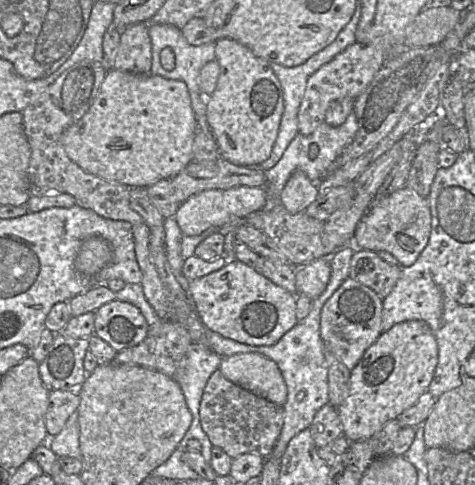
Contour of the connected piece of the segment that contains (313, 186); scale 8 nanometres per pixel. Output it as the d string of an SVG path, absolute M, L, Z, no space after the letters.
M296 170L280 193L279 203L292 214L304 212L318 195L318 183L312 182L304 172Z

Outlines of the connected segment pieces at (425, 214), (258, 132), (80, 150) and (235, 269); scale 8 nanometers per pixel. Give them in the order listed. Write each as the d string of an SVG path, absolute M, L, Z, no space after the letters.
M405 186L391 194L383 196L379 202L373 200L369 210L357 225L354 235L354 246L369 251L386 251L399 261L401 267L413 265L420 253L427 246L431 233L431 212L427 197L422 197L416 191Z
M222 38L215 43L215 56L220 66L216 89L207 98L206 117L222 158L239 166L255 166L266 161L271 154L278 135L280 120L284 111L281 84L274 74L271 64L253 54L241 43Z
M106 71L88 111L62 135L69 158L88 173L131 188L171 179L193 160L196 118L183 81L158 75Z
M228 259L227 264L217 271L191 280L189 289L195 304L195 310L205 328L239 343L274 345L298 323L296 318L296 294L277 286L253 267L235 259Z

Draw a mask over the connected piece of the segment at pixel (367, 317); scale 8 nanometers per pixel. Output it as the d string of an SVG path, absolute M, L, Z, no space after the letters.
M348 277L322 308L320 336L324 348L352 371L382 333L382 309L383 299L375 291Z

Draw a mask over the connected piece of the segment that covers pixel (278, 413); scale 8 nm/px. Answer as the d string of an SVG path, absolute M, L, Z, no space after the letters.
M217 369L204 388L200 402L200 421L212 445L222 448L231 458L254 452L267 458L281 433L284 410L232 383Z

